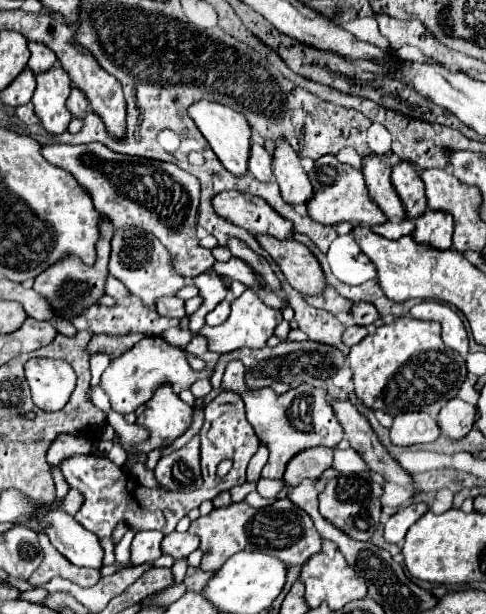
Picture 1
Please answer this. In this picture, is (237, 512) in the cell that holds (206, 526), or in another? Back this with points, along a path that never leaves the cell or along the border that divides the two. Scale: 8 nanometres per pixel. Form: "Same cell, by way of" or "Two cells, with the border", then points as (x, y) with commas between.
Same cell, by way of (216, 517)

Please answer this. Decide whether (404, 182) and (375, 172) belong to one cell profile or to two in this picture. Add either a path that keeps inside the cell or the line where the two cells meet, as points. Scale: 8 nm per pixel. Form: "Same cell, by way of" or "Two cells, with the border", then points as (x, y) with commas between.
Two cells, with the border (391, 167), (391, 182), (404, 204), (407, 218)

